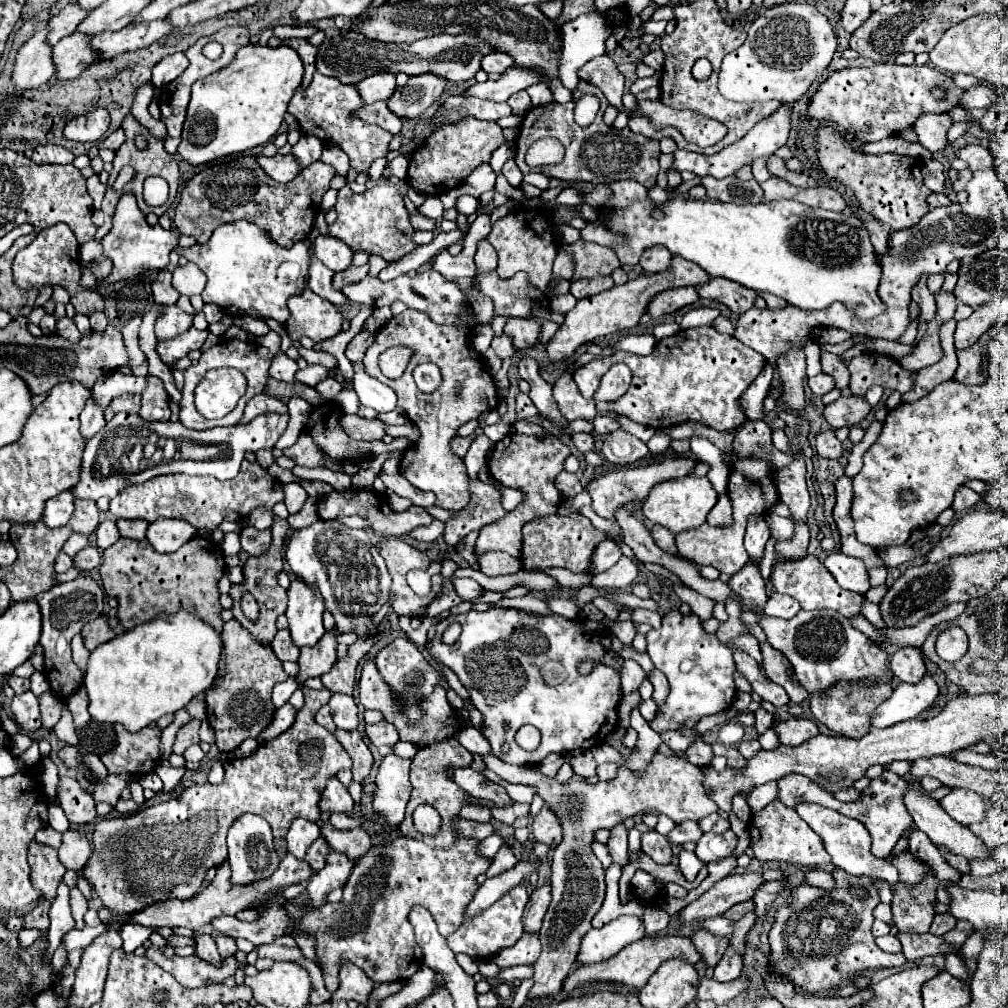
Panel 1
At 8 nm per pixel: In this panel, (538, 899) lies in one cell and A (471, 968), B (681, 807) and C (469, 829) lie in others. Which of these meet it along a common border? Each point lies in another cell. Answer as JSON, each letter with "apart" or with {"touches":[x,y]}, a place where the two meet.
{"A":"apart","B":{"touches":[547,908]},"C":"apart"}

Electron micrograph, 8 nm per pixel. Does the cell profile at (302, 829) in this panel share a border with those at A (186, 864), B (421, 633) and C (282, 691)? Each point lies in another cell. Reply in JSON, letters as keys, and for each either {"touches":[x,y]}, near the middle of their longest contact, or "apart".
{"A":{"touches":[296,818]},"B":"apart","C":"apart"}

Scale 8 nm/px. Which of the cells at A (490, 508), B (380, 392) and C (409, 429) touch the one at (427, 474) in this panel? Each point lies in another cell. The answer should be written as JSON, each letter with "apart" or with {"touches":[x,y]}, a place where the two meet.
{"A":{"touches":[470,496]},"B":{"touches":[384,384]},"C":{"touches":[418,429]}}

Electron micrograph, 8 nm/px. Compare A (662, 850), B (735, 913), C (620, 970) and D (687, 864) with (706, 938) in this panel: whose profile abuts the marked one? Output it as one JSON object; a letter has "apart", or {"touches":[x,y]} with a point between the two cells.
{"A":"apart","B":"apart","C":{"touches":[695,949]},"D":"apart"}

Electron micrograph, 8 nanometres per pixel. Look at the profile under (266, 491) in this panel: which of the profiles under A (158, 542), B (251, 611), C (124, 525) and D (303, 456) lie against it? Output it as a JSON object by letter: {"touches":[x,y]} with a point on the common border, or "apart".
{"A":{"touches":[176,518]},"B":"apart","C":{"touches":[133,519]},"D":"apart"}

